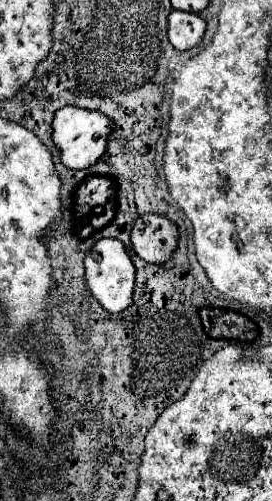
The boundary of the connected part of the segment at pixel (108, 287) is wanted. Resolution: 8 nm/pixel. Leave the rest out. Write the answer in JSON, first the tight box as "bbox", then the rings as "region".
{"bbox":[85,239,135,313],"region":[[[101,239],[93,245],[93,249],[85,255],[85,279],[93,297],[101,303],[101,307],[109,313],[119,313],[131,305],[133,283],[135,283],[135,267],[125,251],[125,245],[117,239]]]}

